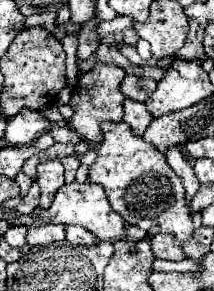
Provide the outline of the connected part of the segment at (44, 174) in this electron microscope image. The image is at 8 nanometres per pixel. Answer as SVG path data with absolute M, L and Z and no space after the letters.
M52 159L52 161L44 161L38 165L38 177L36 177L42 195L40 195L40 207L48 209L54 193L64 185L64 167L60 163L60 159Z

